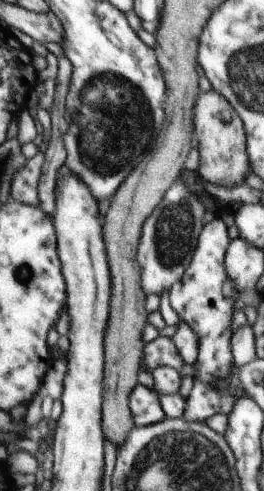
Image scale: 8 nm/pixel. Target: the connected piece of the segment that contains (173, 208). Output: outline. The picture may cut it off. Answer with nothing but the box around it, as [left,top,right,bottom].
[138,177,206,295]

